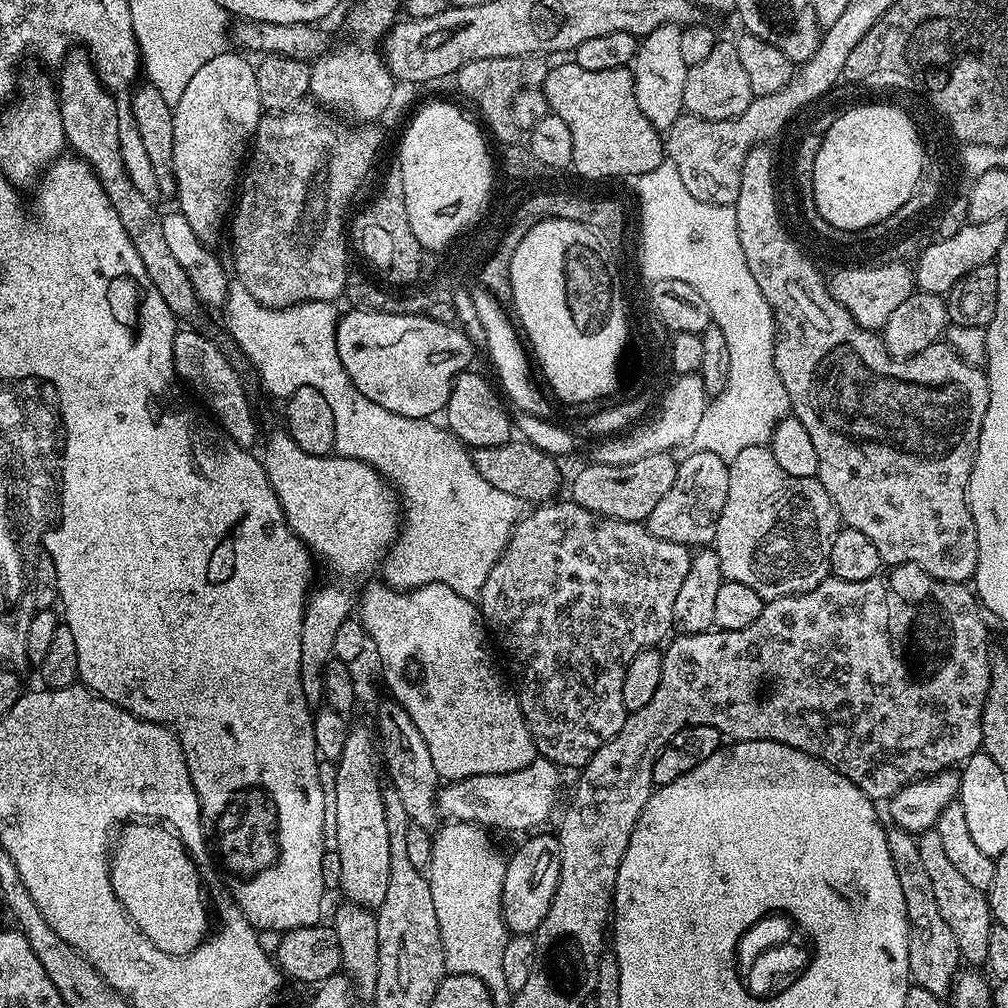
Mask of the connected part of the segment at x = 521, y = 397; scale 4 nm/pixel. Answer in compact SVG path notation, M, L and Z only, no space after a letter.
M489 292L476 293L473 297L474 310L481 319L482 328L486 332L487 342L484 345L486 351L494 364L494 368L500 380L499 387L507 401L515 405L517 411L530 413L536 417L549 419L552 414L552 408L549 402L544 398L535 382L530 378L530 366L532 367L529 355L527 354L525 345L522 343L519 331L515 323L511 320L509 313L505 307L499 303L494 296L490 296Z

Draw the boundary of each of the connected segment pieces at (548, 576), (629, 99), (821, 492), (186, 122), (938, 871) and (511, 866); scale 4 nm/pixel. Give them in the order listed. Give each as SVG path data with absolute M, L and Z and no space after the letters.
M564 498L561 504L556 503L549 502L533 507L531 511L520 517L510 534L504 553L500 555L498 562L494 562L494 570L490 570L490 578L486 578L486 586L482 586L478 607L495 643L496 640L500 643L500 648L508 659L509 670L516 675L514 691L520 698L520 709L537 753L561 769L580 770L590 762L590 758L594 758L594 754L598 754L598 750L602 750L602 746L606 746L606 742L610 742L610 738L614 738L614 734L618 734L618 730L622 730L624 719L629 713L622 702L622 678L626 678L626 666L634 662L634 654L638 654L644 648L657 647L661 643L659 640L671 630L672 624L674 628L676 615L674 602L678 598L682 581L690 571L693 553L689 545L666 542L666 538L658 538L643 523L635 524L599 516L572 503L568 498Z
M575 62L553 63L542 87L549 113L562 118L566 130L570 130L570 138L574 138L572 168L578 175L592 180L588 182L608 182L613 179L611 176L639 178L665 163L661 133L638 110L631 67L582 70Z
M763 444L746 446L746 450L740 451L728 464L728 473L730 490L726 490L726 506L722 506L722 514L716 523L714 541L724 580L750 586L754 594L767 602L809 592L829 579L830 546L842 527L842 521L820 479L816 476L798 478L794 474L786 474L786 470L782 470L782 466L778 466L774 459L771 447Z
M225 50L206 66L200 67L190 78L186 90L172 109L174 118L174 174L176 175L175 203L178 210L190 222L194 234L205 242L212 239L220 232L220 227L225 227L226 217L234 204L234 193L238 188L238 177L242 172L242 165L246 160L246 149L252 143L252 136L262 115L260 95L258 94L258 78L253 61L248 61L247 55L236 50Z
M935 830L919 833L918 855L922 857L930 877L934 899L938 902L938 911L942 913L946 926L950 926L950 931L954 933L954 942L958 942L961 961L968 966L983 966L986 962L990 926L994 922L987 895L970 886L970 881L950 863L950 858L946 855Z
M532 834L516 848L516 853L507 857L504 866L504 889L502 890L502 914L509 933L517 936L532 936L546 918L550 902L558 890L560 877L561 841L555 835Z

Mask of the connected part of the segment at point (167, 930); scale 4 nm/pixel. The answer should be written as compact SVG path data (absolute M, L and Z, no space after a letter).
M156 822L125 823L110 848L108 874L128 921L158 950L171 956L194 951L210 930L204 884L188 852L175 832Z

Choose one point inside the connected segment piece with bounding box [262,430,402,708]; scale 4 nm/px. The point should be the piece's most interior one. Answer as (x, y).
(346, 514)

